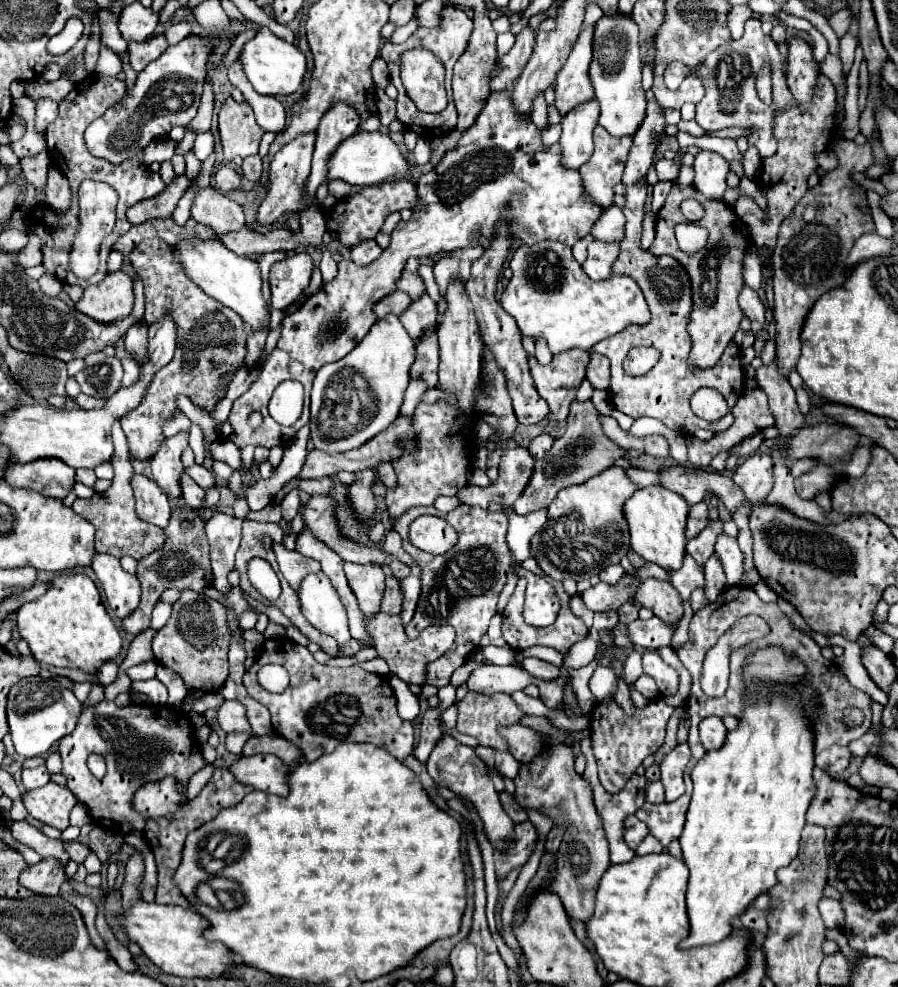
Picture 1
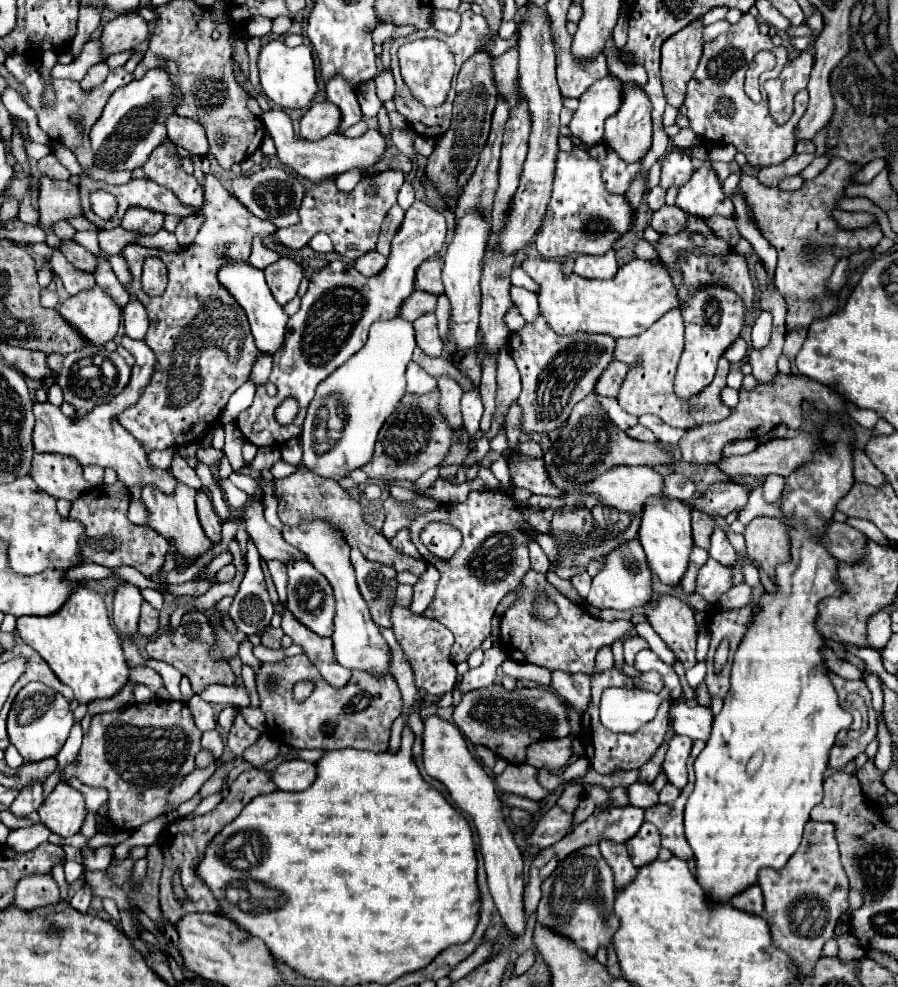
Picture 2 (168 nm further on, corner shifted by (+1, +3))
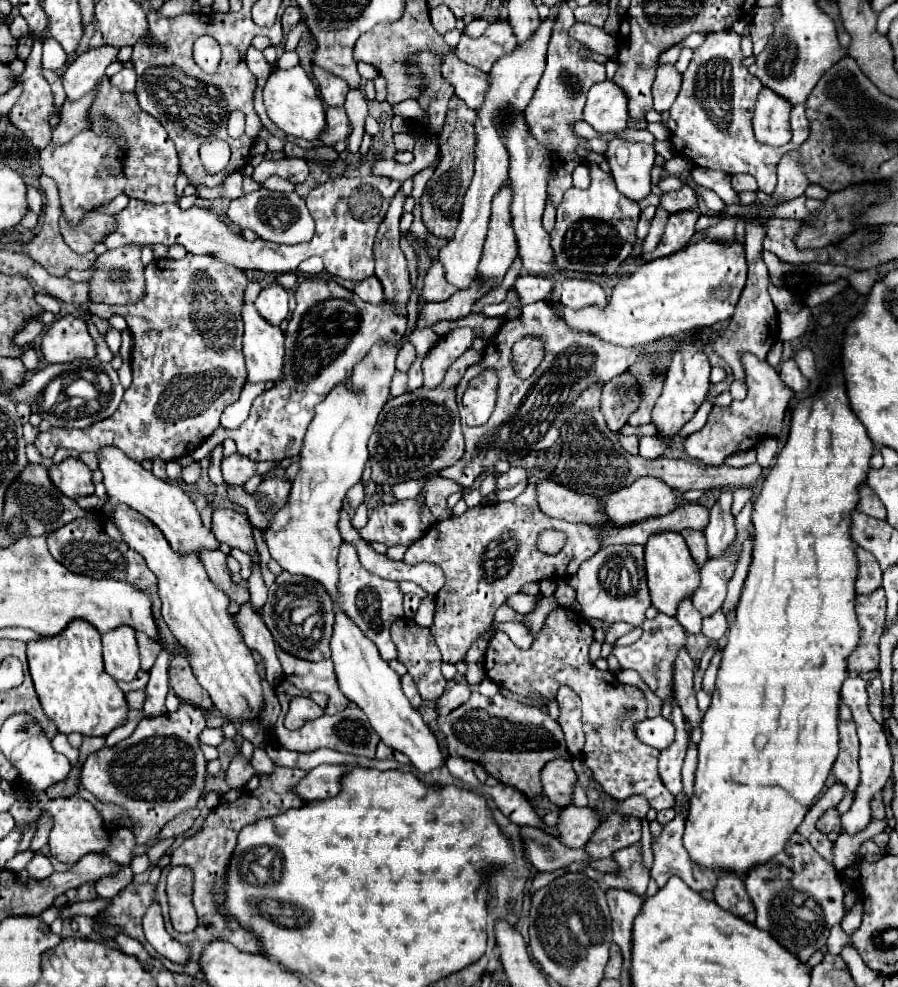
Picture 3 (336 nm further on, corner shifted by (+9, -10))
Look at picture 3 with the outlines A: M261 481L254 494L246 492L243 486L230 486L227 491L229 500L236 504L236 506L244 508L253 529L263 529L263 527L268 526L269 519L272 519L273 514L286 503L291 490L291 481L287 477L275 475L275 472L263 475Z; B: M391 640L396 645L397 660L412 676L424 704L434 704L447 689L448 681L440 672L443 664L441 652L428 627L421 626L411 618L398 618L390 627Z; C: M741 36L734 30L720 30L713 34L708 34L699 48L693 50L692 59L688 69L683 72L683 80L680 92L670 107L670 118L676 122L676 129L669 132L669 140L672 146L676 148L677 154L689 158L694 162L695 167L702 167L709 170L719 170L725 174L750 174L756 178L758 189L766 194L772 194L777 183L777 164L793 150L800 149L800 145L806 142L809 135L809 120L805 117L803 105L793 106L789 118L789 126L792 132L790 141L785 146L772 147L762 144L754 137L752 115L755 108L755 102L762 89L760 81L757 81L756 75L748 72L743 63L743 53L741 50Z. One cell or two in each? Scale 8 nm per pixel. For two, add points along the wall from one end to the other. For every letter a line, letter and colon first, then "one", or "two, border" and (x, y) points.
A: one
B: one
C: one

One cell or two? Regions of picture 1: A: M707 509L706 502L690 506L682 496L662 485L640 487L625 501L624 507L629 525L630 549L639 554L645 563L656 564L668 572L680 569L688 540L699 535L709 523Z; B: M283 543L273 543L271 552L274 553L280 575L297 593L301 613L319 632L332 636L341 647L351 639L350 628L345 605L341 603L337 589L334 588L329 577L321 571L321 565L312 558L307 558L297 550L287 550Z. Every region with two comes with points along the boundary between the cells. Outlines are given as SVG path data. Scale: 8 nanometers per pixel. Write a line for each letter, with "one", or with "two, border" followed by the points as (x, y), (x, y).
A: two, border (690, 506), (685, 524), (685, 536), (688, 539)
B: two, border (320, 571), (309, 573), (299, 583), (297, 591)

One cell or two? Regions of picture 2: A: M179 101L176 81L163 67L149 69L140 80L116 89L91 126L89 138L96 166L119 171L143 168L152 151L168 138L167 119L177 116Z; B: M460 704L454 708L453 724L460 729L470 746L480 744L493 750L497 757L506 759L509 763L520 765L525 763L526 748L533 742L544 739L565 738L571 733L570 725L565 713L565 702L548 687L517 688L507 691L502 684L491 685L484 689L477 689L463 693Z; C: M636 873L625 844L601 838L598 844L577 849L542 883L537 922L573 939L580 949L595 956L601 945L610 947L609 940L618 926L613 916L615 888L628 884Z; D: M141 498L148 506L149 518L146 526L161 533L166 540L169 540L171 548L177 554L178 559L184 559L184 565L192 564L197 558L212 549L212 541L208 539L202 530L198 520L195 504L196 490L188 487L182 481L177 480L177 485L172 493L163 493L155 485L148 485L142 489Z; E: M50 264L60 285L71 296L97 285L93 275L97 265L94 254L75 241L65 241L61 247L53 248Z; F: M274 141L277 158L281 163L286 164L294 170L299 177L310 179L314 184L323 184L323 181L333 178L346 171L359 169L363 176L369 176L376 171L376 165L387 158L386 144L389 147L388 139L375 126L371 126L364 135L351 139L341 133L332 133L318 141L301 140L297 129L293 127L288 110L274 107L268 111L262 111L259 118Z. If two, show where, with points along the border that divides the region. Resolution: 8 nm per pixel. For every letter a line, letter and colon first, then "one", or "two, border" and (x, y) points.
A: one
B: one
C: two, border (598, 844), (601, 855), (612, 871), (616, 886)
D: one
E: two, border (61, 246), (62, 253), (70, 262), (77, 268), (92, 273)
F: one

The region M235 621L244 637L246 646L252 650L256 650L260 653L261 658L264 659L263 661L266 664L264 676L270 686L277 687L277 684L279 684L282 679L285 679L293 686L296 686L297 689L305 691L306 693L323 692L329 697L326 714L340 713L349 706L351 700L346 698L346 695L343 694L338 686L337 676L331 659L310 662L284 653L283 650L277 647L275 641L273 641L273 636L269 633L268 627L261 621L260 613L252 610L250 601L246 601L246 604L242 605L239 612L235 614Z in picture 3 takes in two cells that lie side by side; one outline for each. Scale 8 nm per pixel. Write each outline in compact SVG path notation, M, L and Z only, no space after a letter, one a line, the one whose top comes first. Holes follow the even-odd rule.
M250 601L242 605L239 612L235 614L236 624L244 637L244 643L248 648L260 653L266 664L264 672L265 679L270 686L277 687L283 679L283 669L277 656L277 645L268 627L261 621L260 613L254 612Z
M279 647L276 650L283 669L283 679L306 693L323 692L328 695L326 714L340 713L349 706L351 700L346 698L338 686L331 659L310 662L284 653Z

